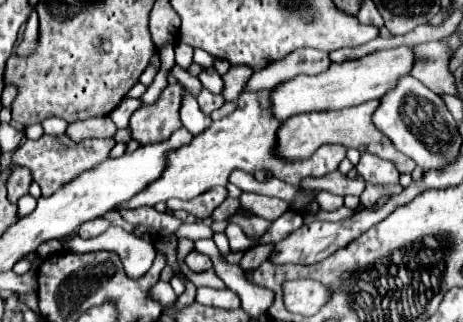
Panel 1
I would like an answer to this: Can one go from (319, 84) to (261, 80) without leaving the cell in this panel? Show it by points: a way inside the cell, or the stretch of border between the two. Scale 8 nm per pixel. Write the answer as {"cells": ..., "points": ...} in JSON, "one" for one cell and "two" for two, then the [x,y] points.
{"cells":"two","points":[[268,90],[299,74],[320,74],[328,70],[332,63]]}

